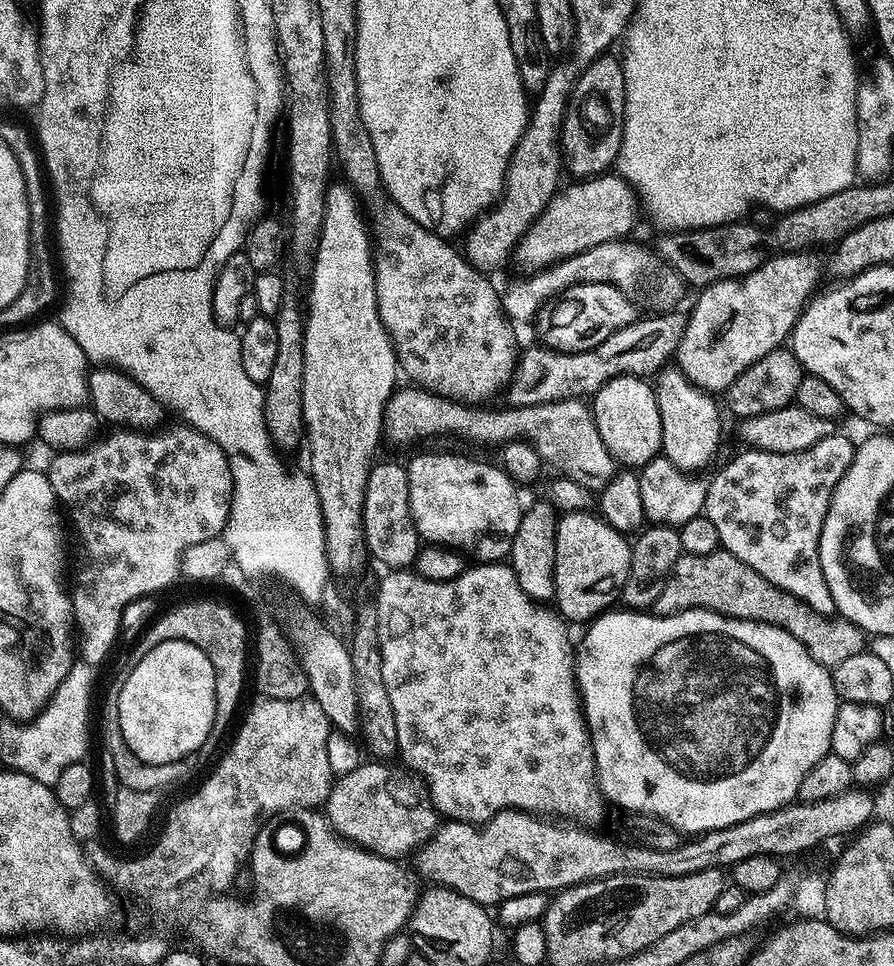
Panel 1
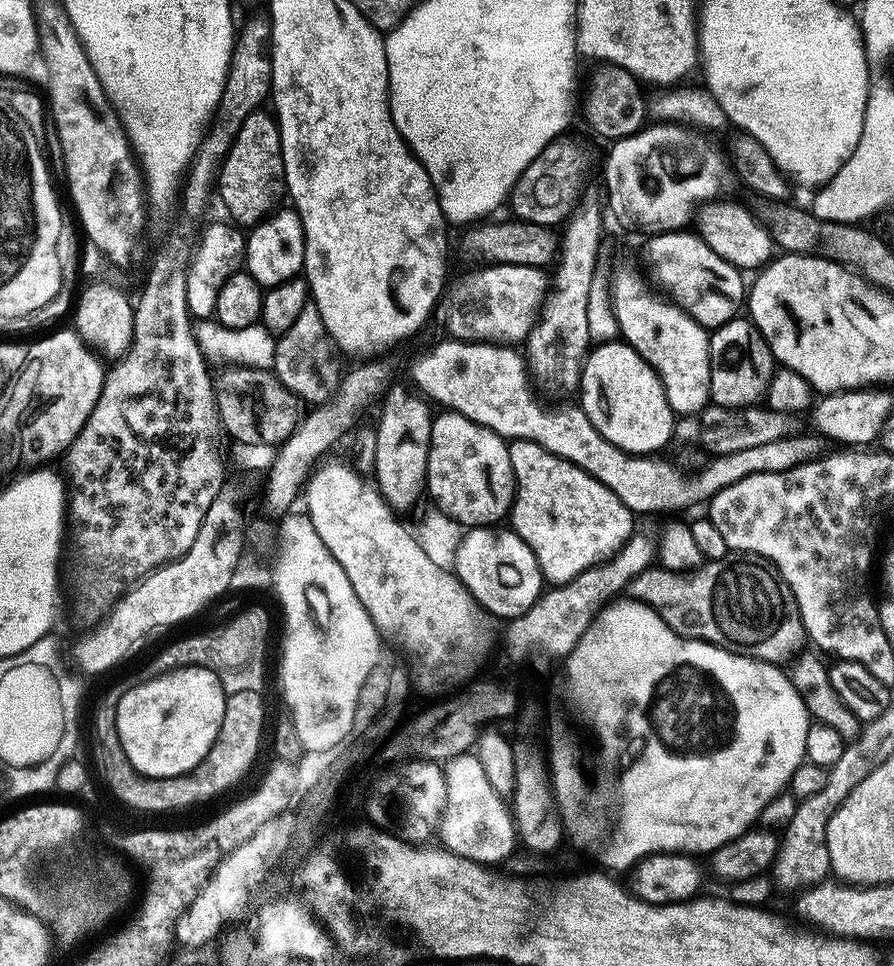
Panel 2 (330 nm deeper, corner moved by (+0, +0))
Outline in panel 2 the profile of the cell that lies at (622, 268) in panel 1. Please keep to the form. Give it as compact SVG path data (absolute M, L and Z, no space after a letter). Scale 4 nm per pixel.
M494 264L462 281L448 298L447 335L454 340L482 344L520 346L527 341L536 321L541 319L550 292L550 276L543 268Z

